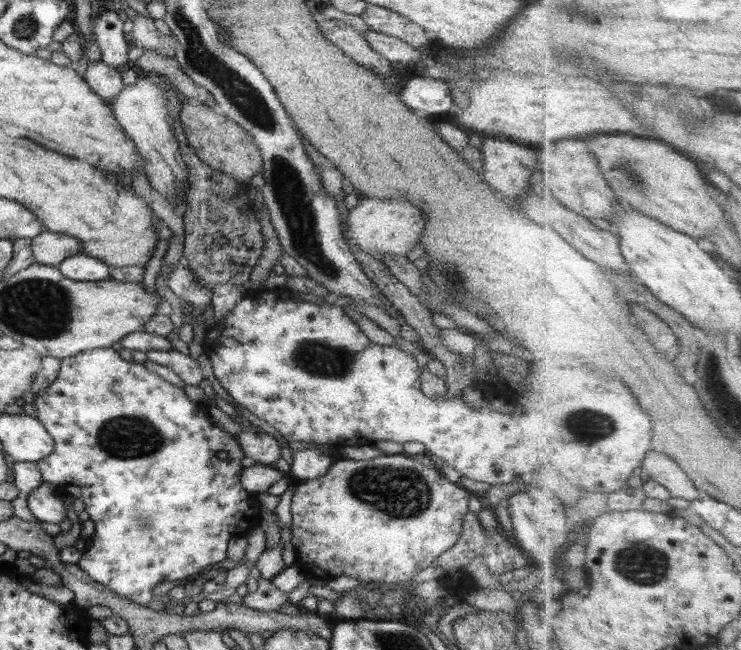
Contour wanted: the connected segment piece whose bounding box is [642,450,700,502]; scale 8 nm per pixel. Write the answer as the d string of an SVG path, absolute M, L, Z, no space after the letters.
M657 450L650 451L642 468L652 479L667 486L674 497L691 502L700 498L700 489L692 477L669 454Z

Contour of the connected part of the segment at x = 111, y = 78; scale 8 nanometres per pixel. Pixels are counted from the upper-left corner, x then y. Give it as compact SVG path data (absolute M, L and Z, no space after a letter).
M88 61L84 81L103 100L112 102L123 88L123 80L118 70L114 70L102 61Z

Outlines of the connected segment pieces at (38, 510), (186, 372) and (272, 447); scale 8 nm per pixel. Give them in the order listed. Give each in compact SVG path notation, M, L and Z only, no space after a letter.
M43 482L27 498L28 508L38 521L60 524L67 516L62 495L57 492L56 486Z
M148 350L145 353L148 358L147 360L162 364L162 366L168 366L168 368L171 368L184 380L185 384L198 386L204 380L198 361L194 357L186 356L186 354L176 350Z
M262 429L258 433L241 431L236 436L245 456L255 460L257 464L274 466L282 456L278 440Z

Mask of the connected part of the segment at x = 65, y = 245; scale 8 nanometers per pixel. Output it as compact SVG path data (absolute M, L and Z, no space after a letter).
M46 230L31 239L31 249L35 262L44 266L57 266L70 255L83 253L77 238Z

